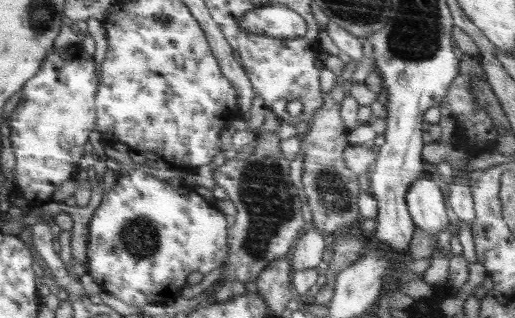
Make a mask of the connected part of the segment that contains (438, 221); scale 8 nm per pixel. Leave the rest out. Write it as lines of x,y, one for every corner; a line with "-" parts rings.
427,176
417,179
409,187
406,199
416,229
438,234
449,224
444,196
434,180

